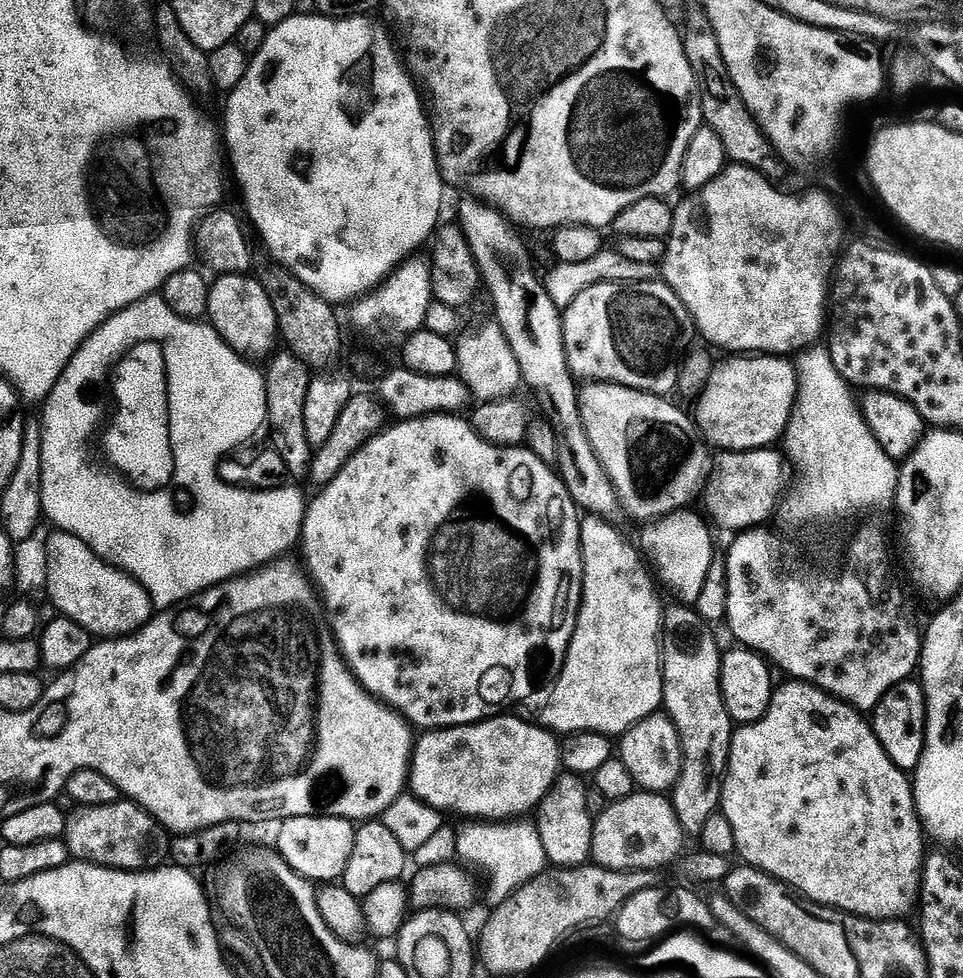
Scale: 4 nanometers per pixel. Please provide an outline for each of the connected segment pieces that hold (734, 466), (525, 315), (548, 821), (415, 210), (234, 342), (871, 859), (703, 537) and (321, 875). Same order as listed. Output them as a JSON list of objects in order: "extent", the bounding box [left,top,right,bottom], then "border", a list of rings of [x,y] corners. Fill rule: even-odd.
[{"extent":[702,448,786,534],"border":[[[755,448],[749,452],[721,451],[715,457],[712,471],[702,492],[702,501],[704,500],[703,511],[707,519],[717,529],[725,528],[726,531],[732,532],[731,534],[756,530],[764,526],[775,508],[777,511],[786,488],[786,460],[779,451],[777,452],[772,448]]]},{"extent":[458,198,625,525],"border":[[[475,198],[465,201],[460,208],[458,226],[470,242],[483,287],[486,292],[488,288],[496,303],[494,320],[500,324],[506,341],[510,342],[518,358],[523,383],[536,391],[536,400],[544,411],[541,413],[553,426],[559,448],[558,475],[577,509],[600,516],[609,524],[619,525],[620,519],[625,519],[625,508],[582,426],[578,380],[572,375],[566,358],[562,309],[554,306],[545,281],[532,273],[532,256],[508,217]]]},{"extent":[534,775,594,867],"border":[[[561,775],[535,809],[534,823],[542,838],[542,850],[546,850],[549,863],[555,867],[579,867],[591,859],[594,818],[586,806],[588,789],[589,785],[581,777]]]},{"extent":[222,14,446,306],"border":[[[294,14],[275,25],[269,31],[266,42],[262,42],[262,50],[249,59],[246,78],[242,78],[242,82],[238,82],[236,89],[227,97],[228,109],[224,112],[222,136],[228,139],[232,168],[240,183],[239,195],[268,255],[331,305],[341,306],[379,288],[405,260],[419,253],[416,251],[433,239],[441,223],[440,207],[444,204],[446,185],[436,161],[436,144],[432,140],[432,126],[421,89],[410,75],[405,61],[398,55],[394,40],[392,45],[387,30],[368,16],[333,18],[319,14],[300,15]]]},{"extent":[207,275,279,362],"border":[[[221,275],[216,280],[213,279],[210,284],[207,319],[216,333],[249,362],[267,361],[277,351],[279,319],[275,316],[274,306],[266,290],[251,275]]]},{"extent":[719,679,926,920],"border":[[[789,679],[775,689],[768,712],[753,724],[741,724],[732,733],[730,758],[728,768],[724,772],[724,789],[720,795],[719,811],[723,812],[726,822],[730,822],[730,830],[734,830],[736,843],[735,855],[741,856],[743,863],[750,868],[759,868],[768,872],[775,880],[789,884],[802,896],[815,902],[824,904],[827,908],[839,908],[841,912],[848,912],[851,916],[863,916],[865,920],[900,920],[908,916],[917,907],[922,896],[922,873],[926,859],[924,840],[926,833],[920,823],[920,815],[916,812],[916,799],[912,793],[912,780],[909,773],[903,772],[882,750],[882,742],[874,734],[871,723],[865,713],[857,708],[851,708],[836,696],[806,684],[802,680]]]},{"extent":[638,511,716,606],"border":[[[692,511],[671,512],[669,516],[651,521],[638,539],[643,559],[650,565],[663,591],[673,592],[680,599],[677,601],[684,606],[699,605],[699,600],[704,596],[704,587],[708,584],[708,575],[712,572],[712,559],[716,556],[709,521],[699,511]]]},{"extent":[275,816,357,882],"border":[[[299,816],[283,821],[279,828],[275,851],[299,876],[313,882],[336,882],[341,879],[354,853],[357,825],[353,821],[337,816]]]}]

